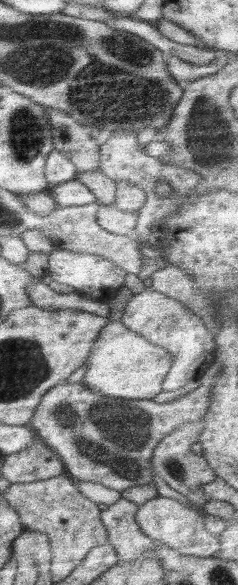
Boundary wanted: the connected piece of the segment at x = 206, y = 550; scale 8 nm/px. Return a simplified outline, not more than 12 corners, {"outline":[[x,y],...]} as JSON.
{"outline":[[157,495],[135,515],[148,537],[204,558],[220,552],[203,512]]}

